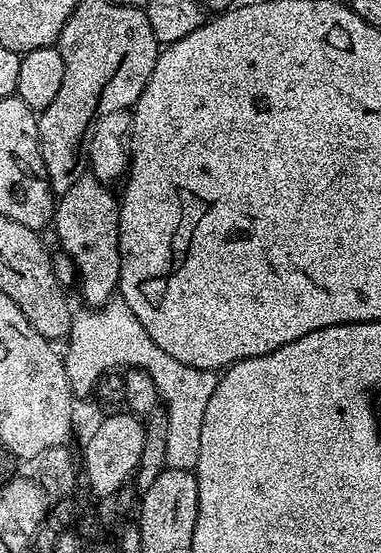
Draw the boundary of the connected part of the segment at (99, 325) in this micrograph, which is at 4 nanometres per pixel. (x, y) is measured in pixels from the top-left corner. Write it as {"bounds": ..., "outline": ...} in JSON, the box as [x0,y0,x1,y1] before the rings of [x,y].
{"bounds":[64,300,219,471],"outline":[[[107,300],[97,308],[82,308],[82,310],[73,315],[70,320],[70,333],[68,343],[70,346],[65,347],[64,354],[70,358],[70,374],[68,378],[74,378],[74,382],[90,382],[90,350],[94,346],[142,346],[138,354],[142,354],[142,362],[146,362],[146,370],[152,376],[152,380],[158,389],[159,399],[164,403],[168,412],[168,460],[167,467],[172,469],[186,469],[193,471],[200,460],[200,427],[204,425],[204,411],[208,408],[208,400],[212,400],[212,392],[216,392],[216,384],[219,375],[213,370],[204,368],[192,368],[188,364],[180,364],[173,356],[168,356],[164,348],[154,350],[156,340],[144,332],[144,324],[132,316],[132,308],[121,300]]]}

